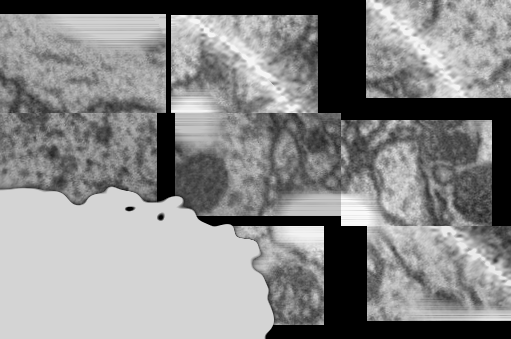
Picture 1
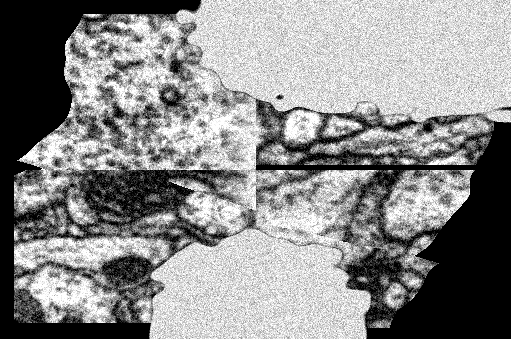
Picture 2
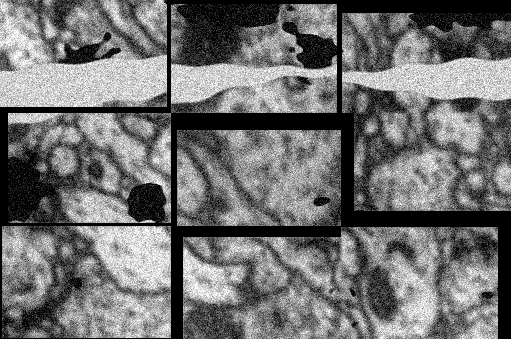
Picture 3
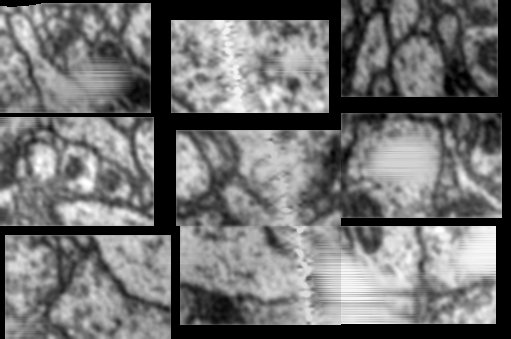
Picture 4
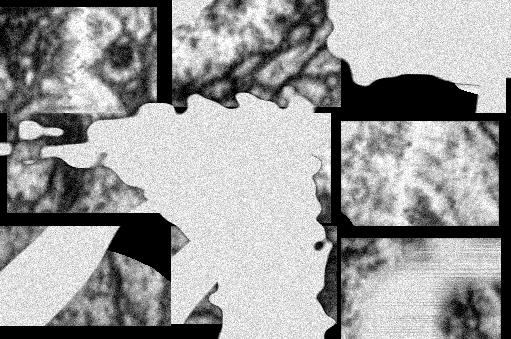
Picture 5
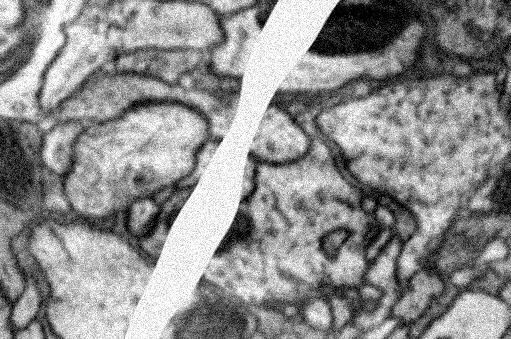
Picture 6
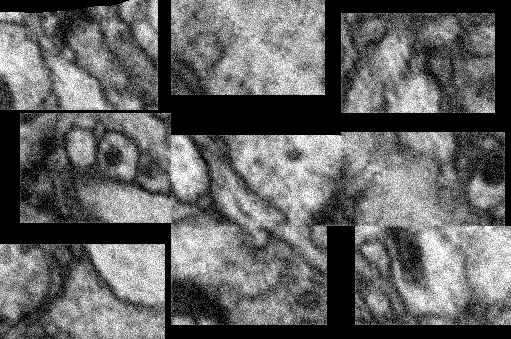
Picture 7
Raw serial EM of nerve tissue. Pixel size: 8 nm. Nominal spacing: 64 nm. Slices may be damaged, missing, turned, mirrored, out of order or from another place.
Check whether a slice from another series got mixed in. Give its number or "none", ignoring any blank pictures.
6

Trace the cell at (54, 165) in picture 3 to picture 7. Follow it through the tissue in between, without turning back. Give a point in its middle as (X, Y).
(81, 146)

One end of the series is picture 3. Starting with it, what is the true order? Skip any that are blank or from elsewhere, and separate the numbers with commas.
3, 7, 4, 5, 2, 1

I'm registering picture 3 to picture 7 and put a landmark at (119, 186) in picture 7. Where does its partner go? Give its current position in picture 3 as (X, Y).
(103, 198)

